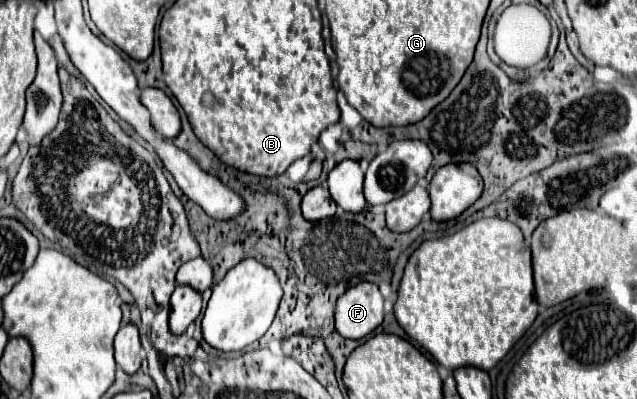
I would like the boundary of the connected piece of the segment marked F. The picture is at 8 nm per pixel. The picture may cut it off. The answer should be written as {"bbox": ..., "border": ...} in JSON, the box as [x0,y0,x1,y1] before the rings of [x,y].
{"bbox":[335,282,383,340],"border":[[[359,282],[335,302],[335,330],[343,338],[359,340],[383,322],[383,296],[371,282]]]}

